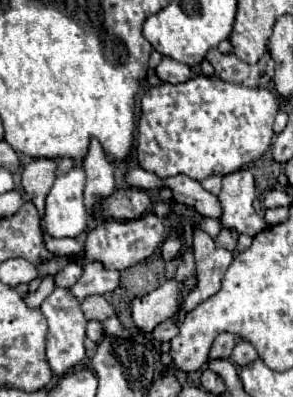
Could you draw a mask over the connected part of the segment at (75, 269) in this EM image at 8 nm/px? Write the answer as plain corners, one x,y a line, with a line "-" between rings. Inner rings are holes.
67,263
59,273
53,275
55,279
55,287
73,287
79,277
83,275
83,267
77,263

